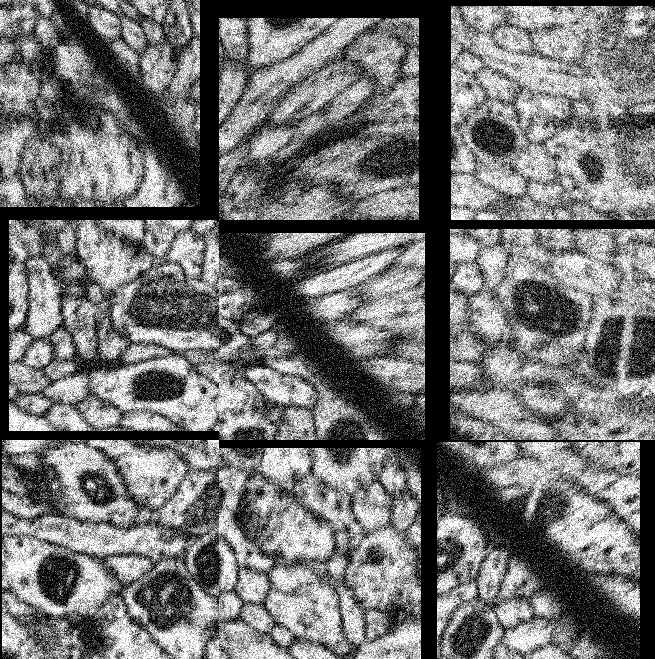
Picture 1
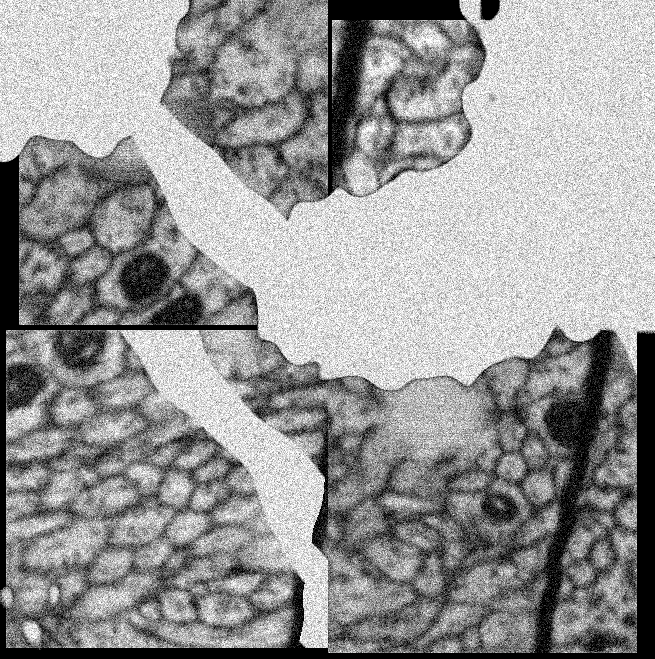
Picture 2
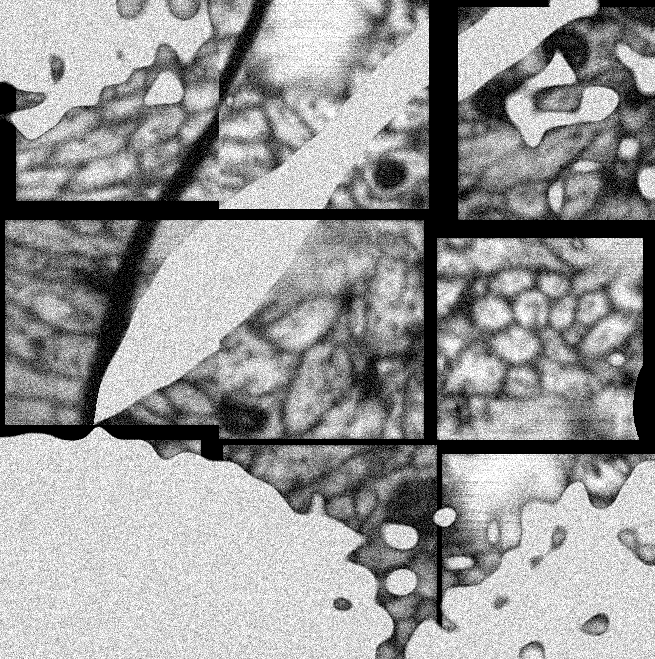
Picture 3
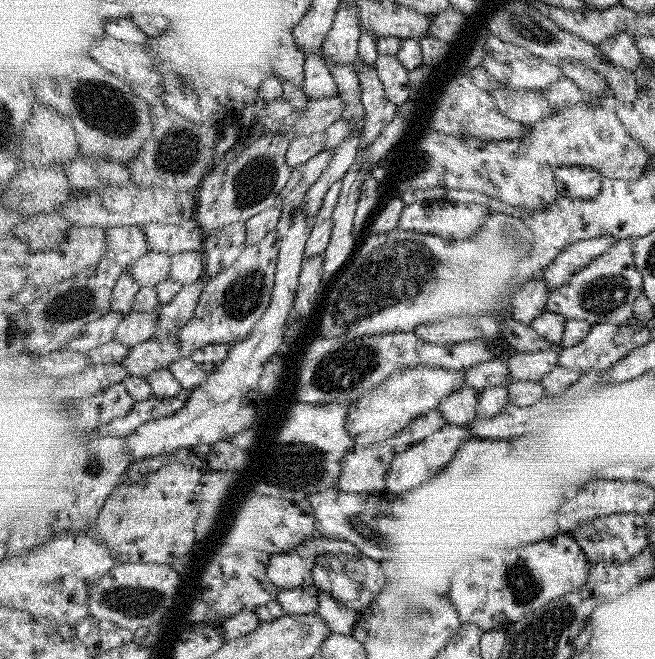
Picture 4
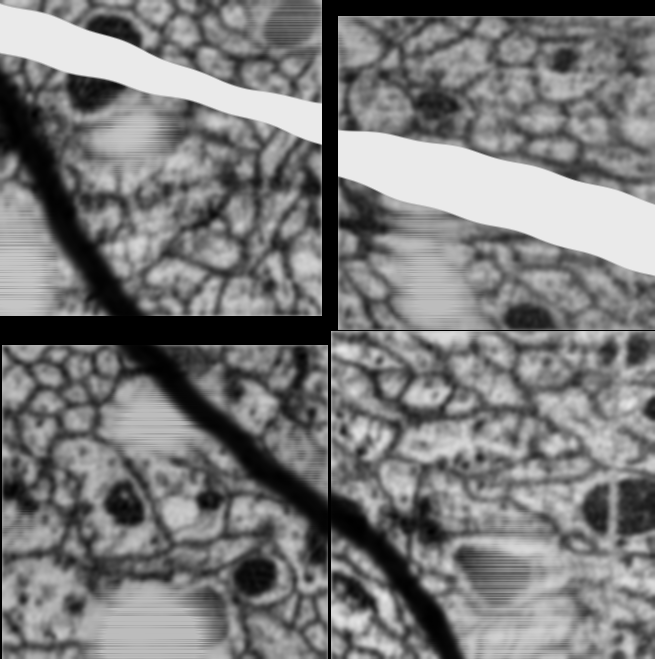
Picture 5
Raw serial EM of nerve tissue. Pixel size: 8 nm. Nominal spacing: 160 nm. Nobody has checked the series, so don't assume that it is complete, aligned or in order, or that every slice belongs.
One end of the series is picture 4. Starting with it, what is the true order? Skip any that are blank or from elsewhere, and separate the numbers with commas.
4, 1, 5, 2, 3

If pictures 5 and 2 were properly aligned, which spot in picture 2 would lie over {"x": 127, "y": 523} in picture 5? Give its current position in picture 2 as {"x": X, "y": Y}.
{"x": 234, "y": 69}

